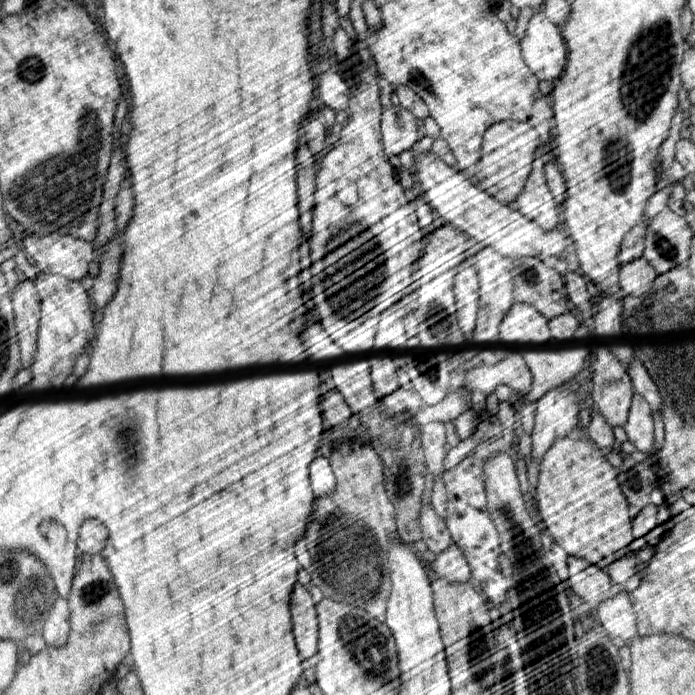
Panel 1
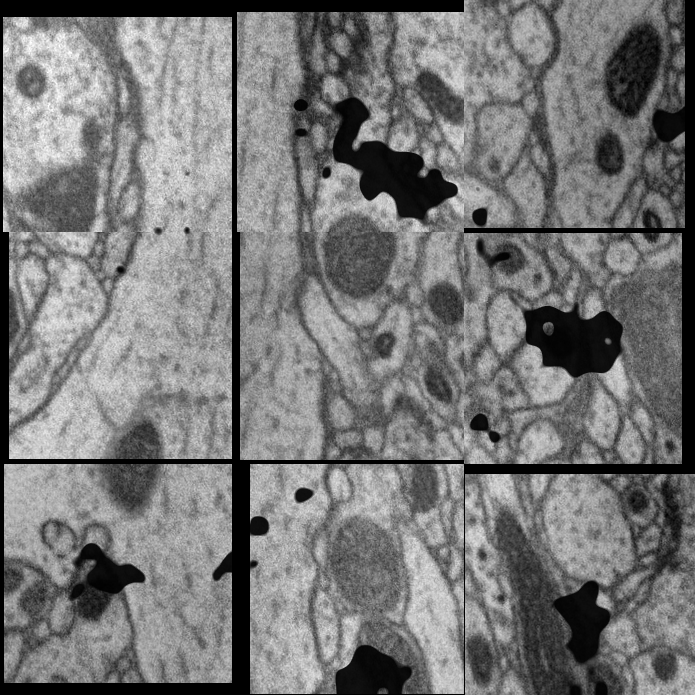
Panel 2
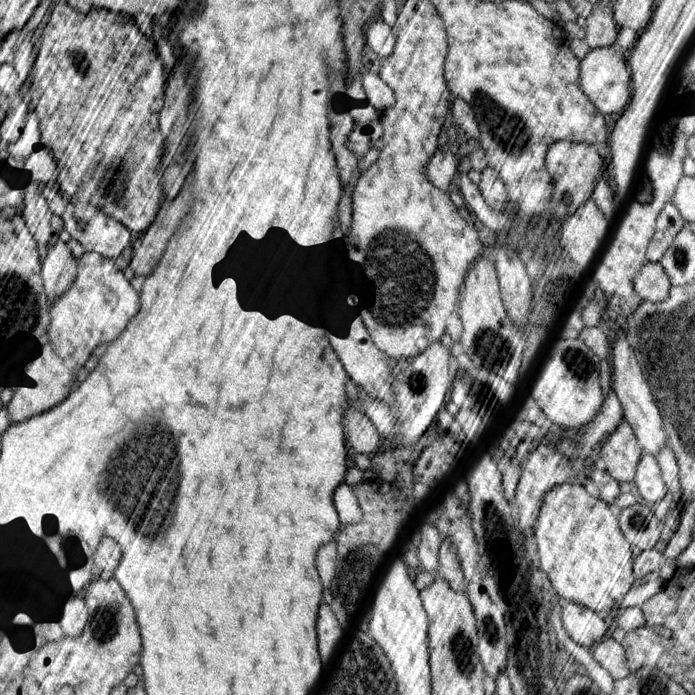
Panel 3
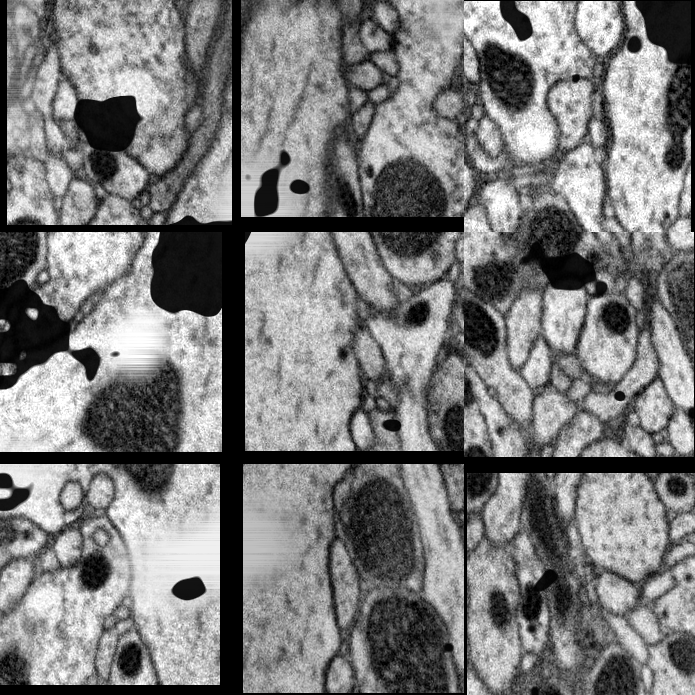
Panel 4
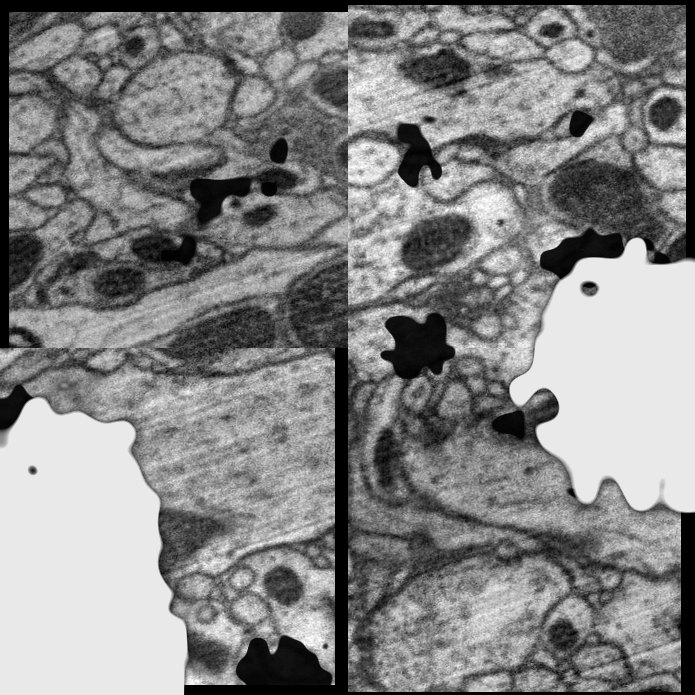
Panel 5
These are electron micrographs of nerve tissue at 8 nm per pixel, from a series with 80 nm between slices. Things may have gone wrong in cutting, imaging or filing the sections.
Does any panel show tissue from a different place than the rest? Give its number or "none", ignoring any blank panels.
none

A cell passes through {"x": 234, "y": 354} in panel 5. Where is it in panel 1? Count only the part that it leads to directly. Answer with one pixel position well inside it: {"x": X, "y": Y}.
{"x": 305, "y": 623}

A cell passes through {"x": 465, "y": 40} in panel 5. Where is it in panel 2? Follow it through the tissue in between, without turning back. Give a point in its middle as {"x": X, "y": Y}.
{"x": 624, "y": 221}

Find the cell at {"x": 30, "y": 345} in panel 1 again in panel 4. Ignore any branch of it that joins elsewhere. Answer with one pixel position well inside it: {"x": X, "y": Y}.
{"x": 79, "y": 206}

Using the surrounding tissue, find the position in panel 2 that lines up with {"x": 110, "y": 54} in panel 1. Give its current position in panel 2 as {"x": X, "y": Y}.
{"x": 111, "y": 64}

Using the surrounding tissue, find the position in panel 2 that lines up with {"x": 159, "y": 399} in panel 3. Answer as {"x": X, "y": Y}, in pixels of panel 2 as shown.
{"x": 140, "y": 391}

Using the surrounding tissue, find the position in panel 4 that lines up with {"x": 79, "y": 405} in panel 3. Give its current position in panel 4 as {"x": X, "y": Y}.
{"x": 79, "y": 344}

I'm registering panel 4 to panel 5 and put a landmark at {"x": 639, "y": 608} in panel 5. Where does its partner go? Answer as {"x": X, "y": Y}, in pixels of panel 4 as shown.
{"x": 111, "y": 237}

